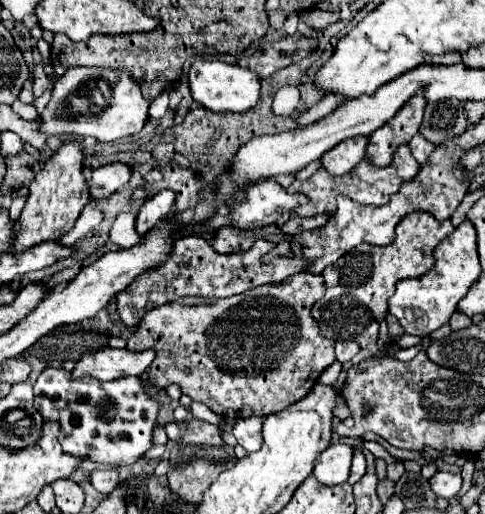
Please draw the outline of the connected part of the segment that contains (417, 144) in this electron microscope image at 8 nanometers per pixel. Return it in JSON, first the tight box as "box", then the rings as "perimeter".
{"box":[409,133,435,165],"perimeter":[[[417,133],[415,137],[413,137],[413,141],[409,141],[409,147],[411,147],[411,153],[413,153],[413,157],[423,165],[425,161],[427,161],[427,157],[429,157],[429,153],[435,149],[435,145],[431,143],[431,141],[427,141],[421,133]]]}

